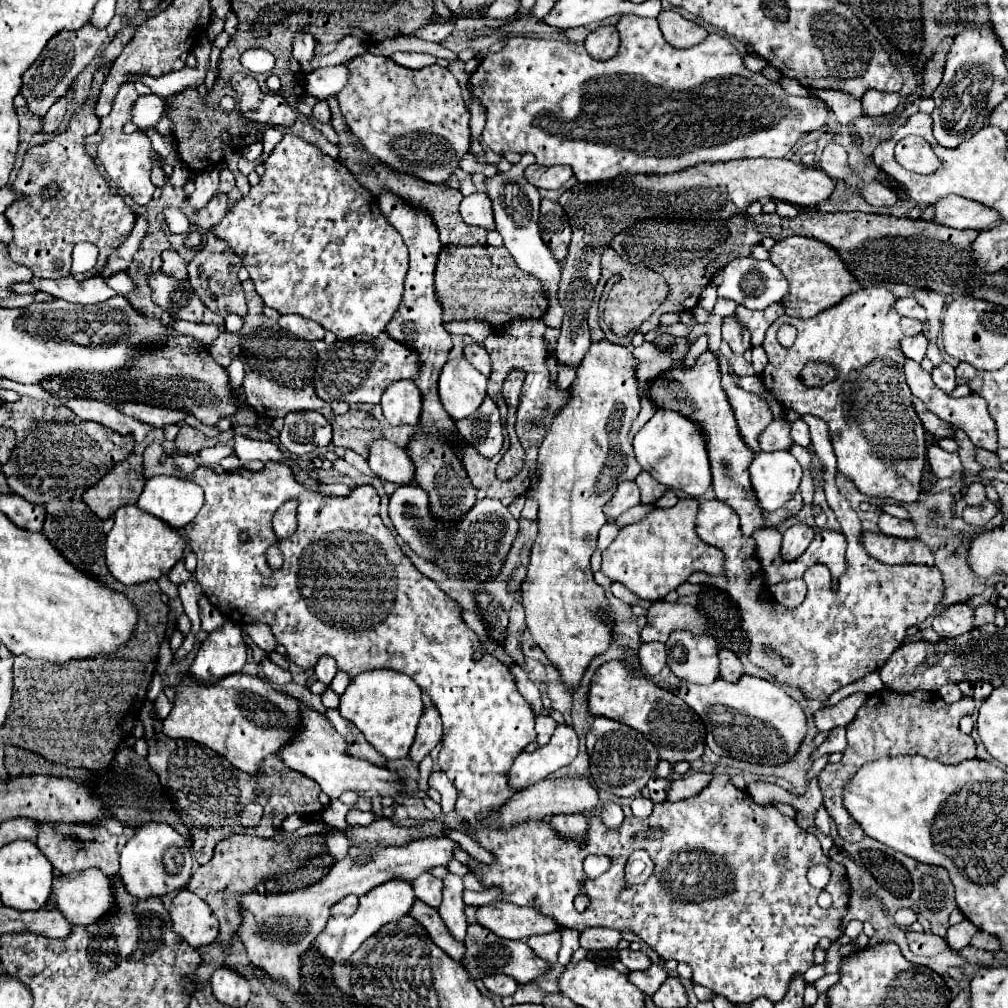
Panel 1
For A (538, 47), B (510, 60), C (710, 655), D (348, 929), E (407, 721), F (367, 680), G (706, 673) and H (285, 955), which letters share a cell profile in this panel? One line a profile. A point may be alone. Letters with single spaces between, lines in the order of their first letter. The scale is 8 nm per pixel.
A B
C G
D
E F
H

